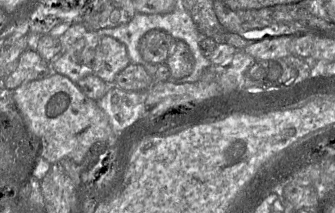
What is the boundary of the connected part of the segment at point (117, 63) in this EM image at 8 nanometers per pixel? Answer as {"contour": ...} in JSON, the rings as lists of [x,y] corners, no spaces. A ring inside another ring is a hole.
{"contour":[[[110,36],[101,37],[95,48],[93,74],[108,84],[113,84],[116,75],[130,64],[126,46]]]}

